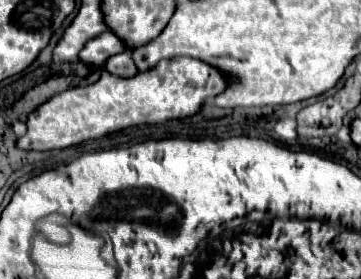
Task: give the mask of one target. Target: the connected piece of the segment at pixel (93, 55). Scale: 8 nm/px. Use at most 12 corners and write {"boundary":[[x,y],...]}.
{"boundary":[[107,30],[87,42],[81,60],[103,66],[127,50],[117,34]]}

